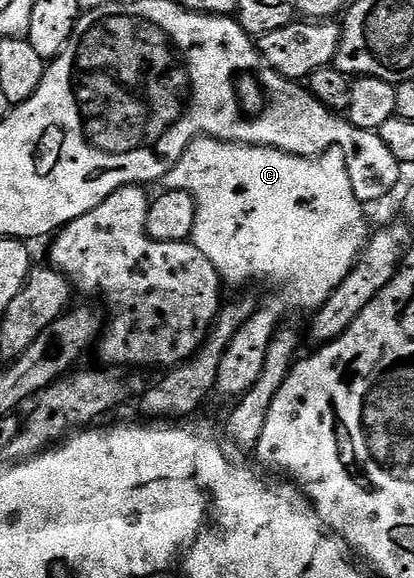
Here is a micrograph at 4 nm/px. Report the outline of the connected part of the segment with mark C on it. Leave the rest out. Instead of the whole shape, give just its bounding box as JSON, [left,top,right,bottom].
[162,137,370,396]

